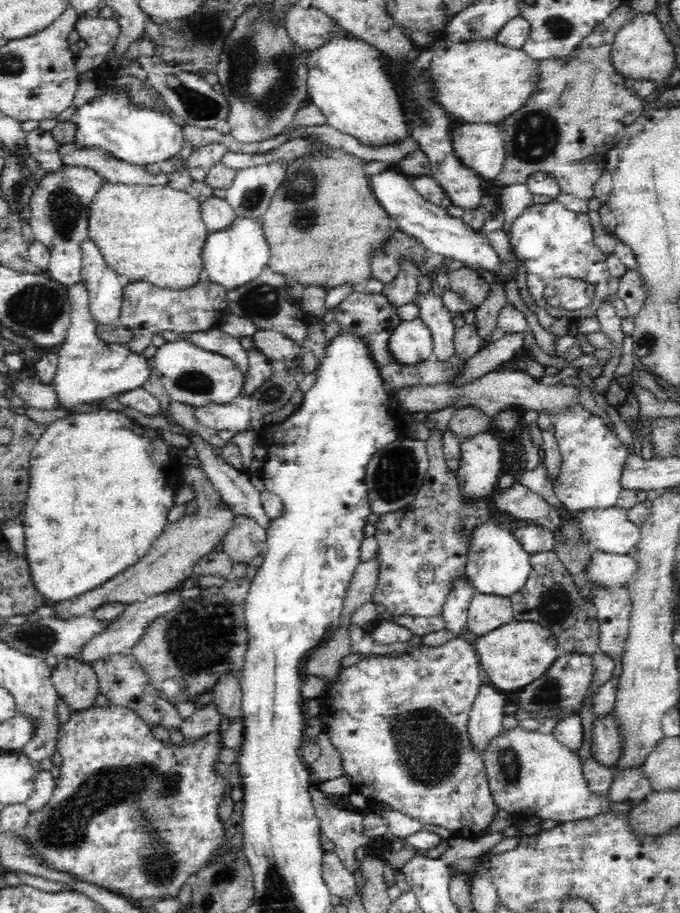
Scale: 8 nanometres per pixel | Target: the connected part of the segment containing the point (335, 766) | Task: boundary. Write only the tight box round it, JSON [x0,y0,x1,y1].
[308,732,344,783]

